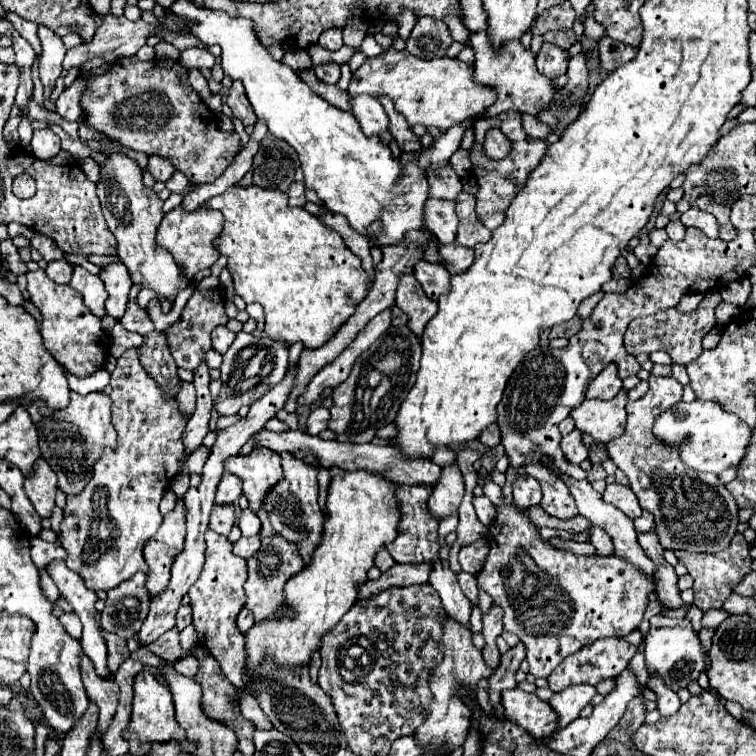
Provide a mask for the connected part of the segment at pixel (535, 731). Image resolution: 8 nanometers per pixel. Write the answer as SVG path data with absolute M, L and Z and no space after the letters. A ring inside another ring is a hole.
M521 688L503 690L503 706L505 718L533 734L537 740L551 738L553 732L559 728L559 716L549 706L537 698L537 694L527 694Z

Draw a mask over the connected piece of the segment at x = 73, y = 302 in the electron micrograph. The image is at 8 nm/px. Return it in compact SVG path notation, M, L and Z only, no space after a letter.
M41 268L37 272L27 272L27 290L31 294L31 302L41 312L41 336L45 348L51 352L51 356L65 366L65 370L73 376L85 378L95 374L103 368L107 358L109 340L105 336L105 330L101 330L101 322L97 316L91 314L91 310L85 306L83 298L69 286L69 284L55 284Z

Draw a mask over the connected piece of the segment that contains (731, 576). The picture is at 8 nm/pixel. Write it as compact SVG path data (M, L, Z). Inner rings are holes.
M737 534L731 542L731 546L717 554L689 554L683 550L675 552L677 560L687 568L687 572L693 576L693 592L695 592L695 606L705 610L721 608L721 604L733 594L733 588L741 582L745 574L751 572L751 556L749 556L749 544L745 542L743 534Z

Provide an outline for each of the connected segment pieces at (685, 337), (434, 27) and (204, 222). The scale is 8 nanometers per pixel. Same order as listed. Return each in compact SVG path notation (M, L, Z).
M705 292L703 300L699 302L699 306L691 312L679 312L677 308L669 308L663 312L657 312L653 316L645 316L645 318L637 318L629 324L627 332L625 332L625 350L633 356L637 354L651 354L655 350L665 350L671 360L675 364L687 366L689 362L693 362L693 358L697 358L701 354L701 340L707 332L713 330L715 326L715 306L721 302L721 294L719 292Z
M427 16L419 18L417 26L411 30L405 50L409 50L417 58L443 58L451 42L453 38L445 22Z
M177 206L169 214L165 214L165 218L159 226L157 242L171 252L175 262L185 268L187 280L191 280L193 274L197 274L199 270L211 268L213 262L219 258L217 248L215 248L215 238L221 234L221 230L223 230L223 214L221 212L209 210L209 208L199 208L195 212L187 212L185 208Z

